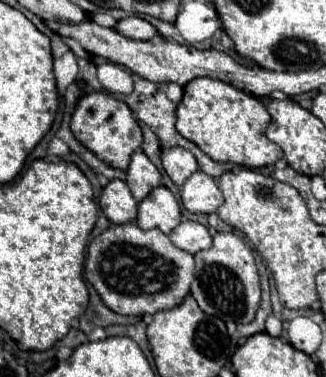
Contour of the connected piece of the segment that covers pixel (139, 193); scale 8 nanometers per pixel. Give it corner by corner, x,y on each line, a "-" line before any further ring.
137,149
133,155
131,155
131,163
129,163
129,169
127,169
127,185
133,193
133,197
137,201
145,199
145,195
157,187
161,183
161,173
159,169
149,161
149,157

